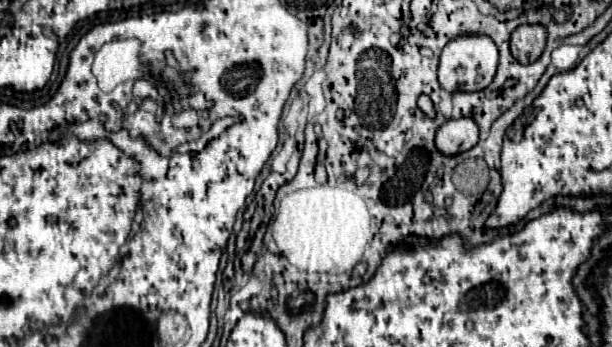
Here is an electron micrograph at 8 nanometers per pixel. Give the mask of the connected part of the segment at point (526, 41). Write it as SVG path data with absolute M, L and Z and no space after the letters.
M519 25L511 33L511 55L519 63L533 63L545 49L547 31L541 25Z

